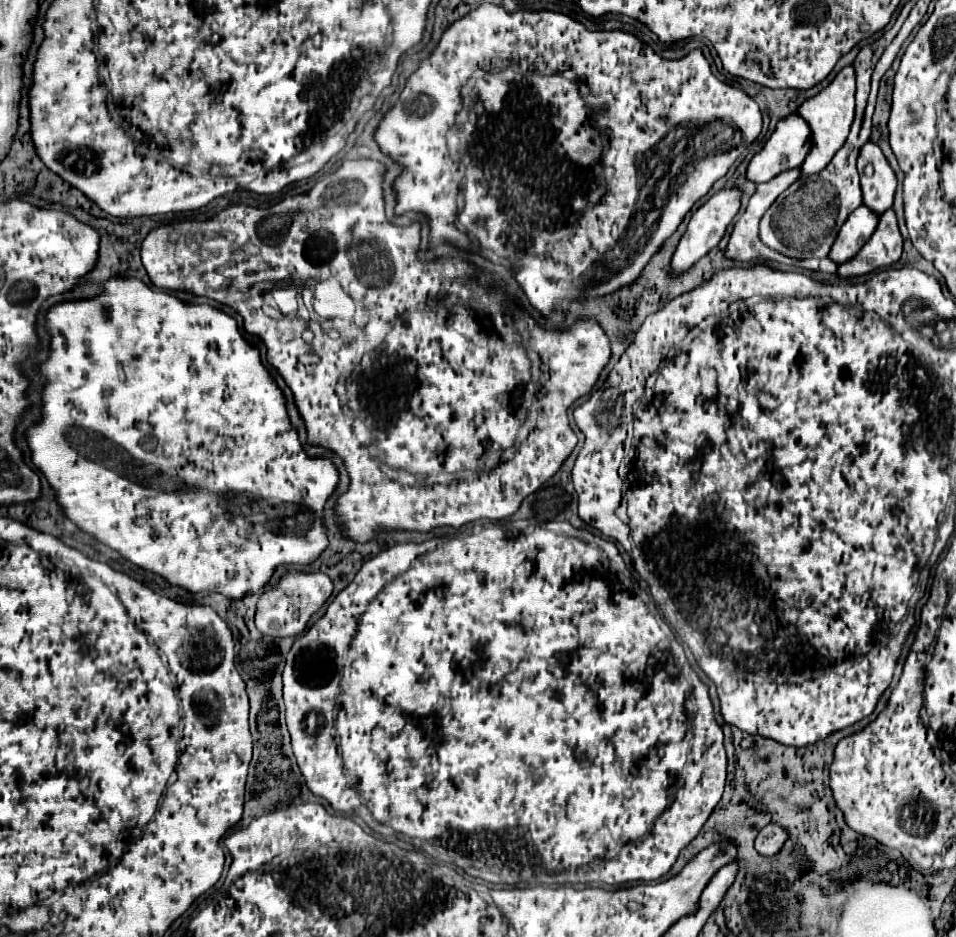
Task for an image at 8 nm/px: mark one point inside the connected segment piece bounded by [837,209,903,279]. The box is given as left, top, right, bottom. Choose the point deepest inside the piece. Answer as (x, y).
(885, 247)

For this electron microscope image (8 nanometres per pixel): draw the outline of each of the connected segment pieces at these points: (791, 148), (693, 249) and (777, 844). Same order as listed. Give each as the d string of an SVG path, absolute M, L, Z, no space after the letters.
M793 113L777 123L775 133L765 143L765 147L751 159L747 167L747 177L755 183L771 181L777 173L799 167L809 155L811 133L807 121Z
M731 187L731 189L723 189L719 193L715 193L705 205L701 205L689 225L687 225L687 231L685 235L681 237L679 245L677 245L677 251L673 253L673 261L671 261L671 267L673 267L673 273L683 273L687 271L689 267L693 267L701 257L705 257L713 247L719 245L719 241L723 239L727 227L731 225L731 221L735 219L735 215L739 213L739 207L741 207L741 189L739 187Z
M767 825L755 839L755 849L761 855L777 855L781 851L781 845L785 845L785 841L789 839L789 835L785 833L785 829L781 829L781 825Z

